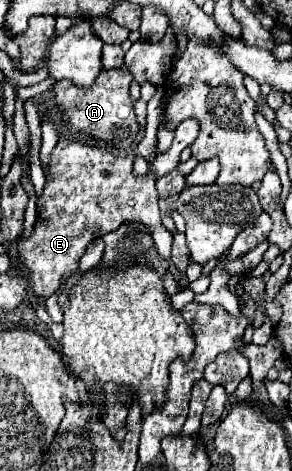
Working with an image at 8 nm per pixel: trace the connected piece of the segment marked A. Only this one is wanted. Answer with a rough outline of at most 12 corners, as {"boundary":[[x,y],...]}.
{"boundary":[[126,66],[56,82],[66,126],[126,152],[140,130]]}

